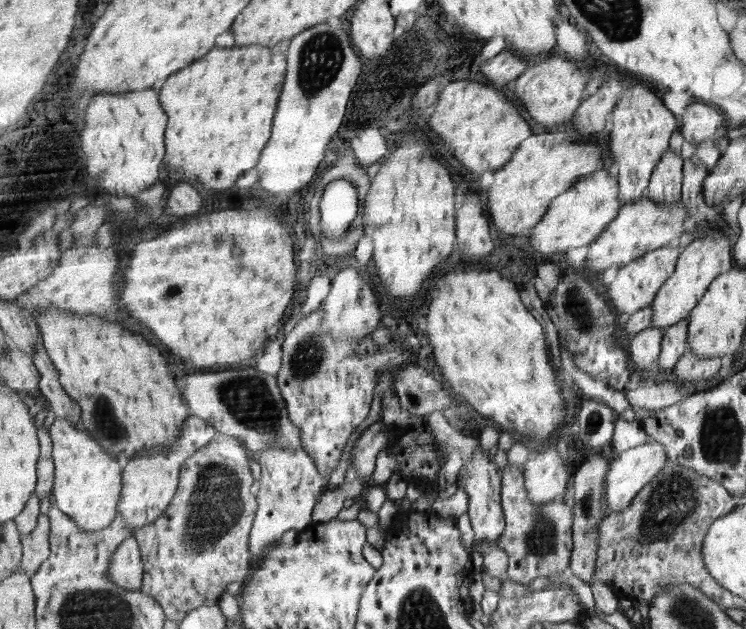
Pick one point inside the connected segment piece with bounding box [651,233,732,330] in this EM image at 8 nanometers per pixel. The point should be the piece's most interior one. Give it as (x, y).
(702, 261)

